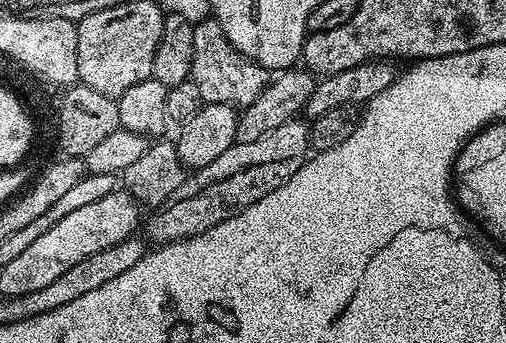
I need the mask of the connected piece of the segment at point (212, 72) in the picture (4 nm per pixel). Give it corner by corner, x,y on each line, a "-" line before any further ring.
207,18
194,26
194,61
190,82
198,85
198,93
202,93
205,103
221,103
237,109
249,107
258,101
258,93
268,87
270,72
248,55
243,55
240,48
230,45
222,25
218,25
215,18

